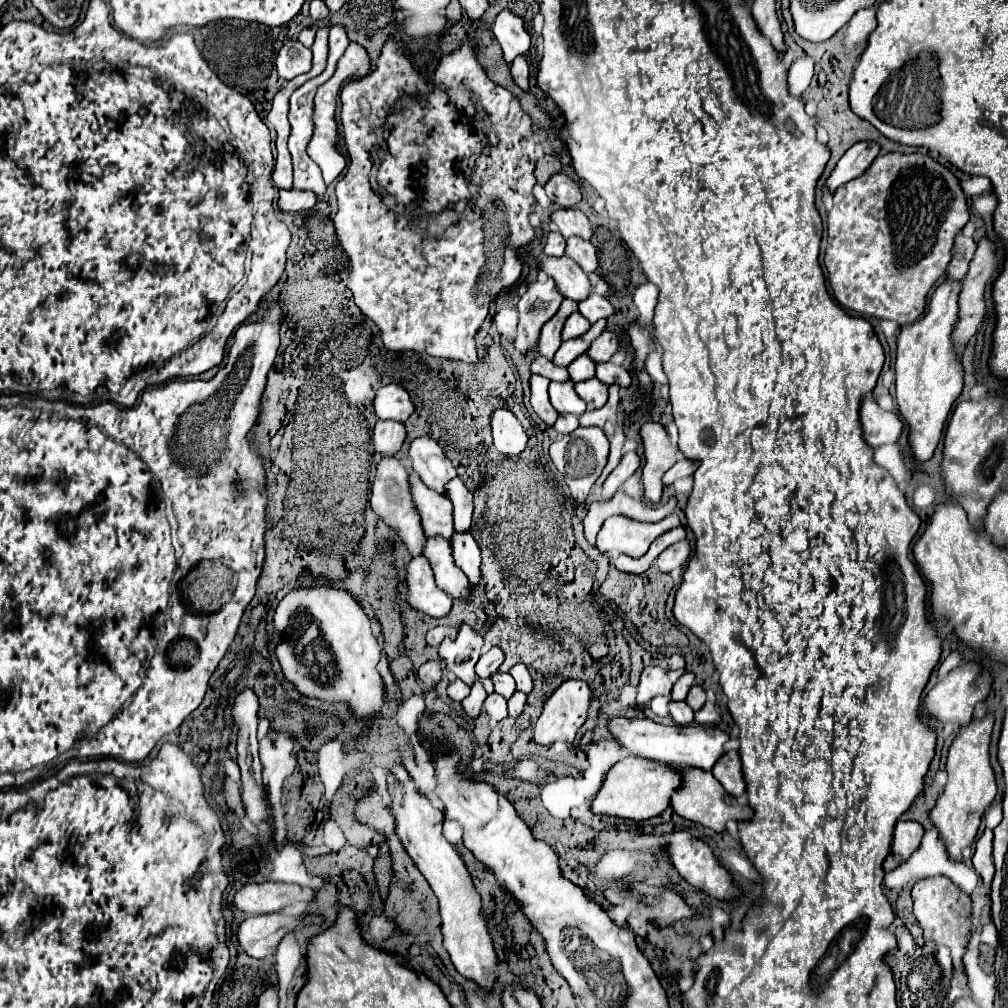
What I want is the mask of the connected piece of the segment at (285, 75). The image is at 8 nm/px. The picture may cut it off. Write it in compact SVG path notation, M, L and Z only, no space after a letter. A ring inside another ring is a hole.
M286 41L276 55L276 71L282 79L290 81L296 75L308 73L312 67L312 53L300 41Z

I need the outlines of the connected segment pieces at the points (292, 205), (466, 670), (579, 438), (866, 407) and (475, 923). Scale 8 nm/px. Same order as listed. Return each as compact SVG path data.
M280 189L280 209L282 211L308 211L316 203L316 195L300 189Z
M462 623L458 637L454 641L450 639L442 641L438 653L440 653L440 659L456 677L472 685L476 679L480 679L474 673L474 665L482 655L482 643L484 639L470 625Z
M578 427L576 431L564 435L560 441L554 441L550 445L549 456L555 467L562 471L564 479L566 479L566 485L572 491L574 501L582 503L588 497L588 493L592 489L592 483L596 481L596 477L600 475L600 471L606 465L608 439L606 439L606 435L600 427L586 427L586 429Z
M862 399L860 405L862 437L870 447L882 443L896 443L902 433L902 421L896 413L888 413L878 407L874 399Z
M396 775L392 777L394 783L388 785L390 791L388 811L394 817L396 835L402 847L406 849L408 857L414 861L414 865L418 867L418 871L424 875L430 889L438 897L444 949L450 953L450 959L460 975L490 989L490 985L496 981L496 953L486 929L486 921L480 915L480 895L472 885L470 873L462 863L460 855L456 853L456 849L442 835L444 815L432 807L430 799L424 793L420 793L412 777L410 779L398 779Z

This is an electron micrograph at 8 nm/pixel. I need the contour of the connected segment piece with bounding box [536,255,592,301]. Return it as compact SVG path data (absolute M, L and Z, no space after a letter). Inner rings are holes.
M566 255L564 257L538 257L536 265L540 271L544 271L548 277L552 277L556 281L556 287L568 299L582 301L592 291L592 285L588 281L588 273L584 273Z

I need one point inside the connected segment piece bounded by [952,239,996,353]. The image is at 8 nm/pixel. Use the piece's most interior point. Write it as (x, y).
(972, 308)

